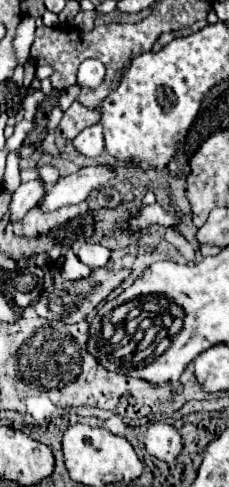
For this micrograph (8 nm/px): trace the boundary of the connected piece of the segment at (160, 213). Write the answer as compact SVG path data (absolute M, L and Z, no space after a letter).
M158 202L152 206L144 206L144 210L130 220L130 228L144 228L150 224L160 224L160 226L176 226L180 216L176 212L166 212Z

